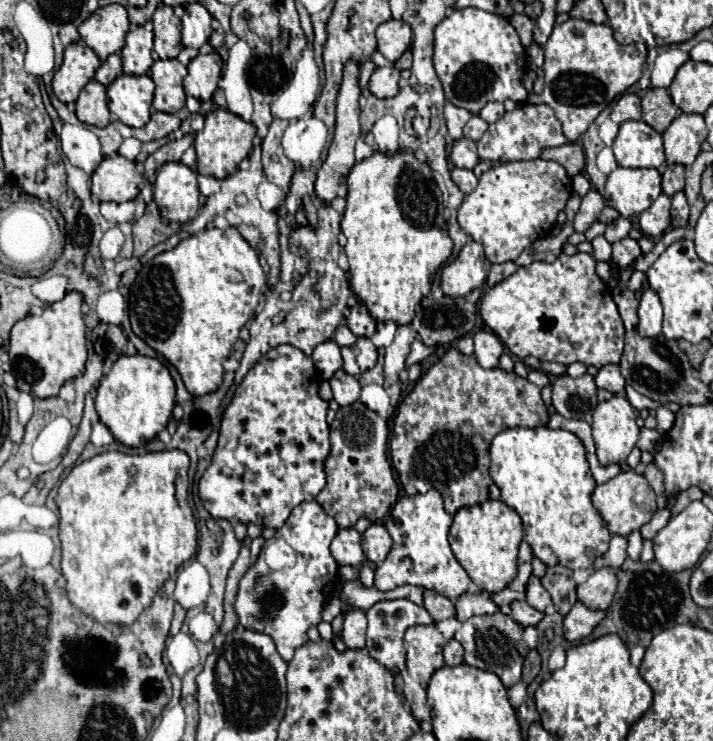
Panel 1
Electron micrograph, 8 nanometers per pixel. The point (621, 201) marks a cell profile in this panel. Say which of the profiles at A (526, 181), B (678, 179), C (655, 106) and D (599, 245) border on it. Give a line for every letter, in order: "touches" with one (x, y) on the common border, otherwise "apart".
A: apart
B: touches (660, 182)
C: apart
D: apart

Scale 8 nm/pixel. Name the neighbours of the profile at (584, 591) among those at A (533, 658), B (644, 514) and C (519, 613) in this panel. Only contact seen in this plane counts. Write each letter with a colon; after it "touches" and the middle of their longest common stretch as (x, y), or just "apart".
A: apart
B: apart
C: apart

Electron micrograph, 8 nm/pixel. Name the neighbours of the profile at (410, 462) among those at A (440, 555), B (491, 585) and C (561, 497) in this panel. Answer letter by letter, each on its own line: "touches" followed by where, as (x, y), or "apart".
A: touches (437, 492)
B: touches (471, 506)
C: touches (501, 432)

